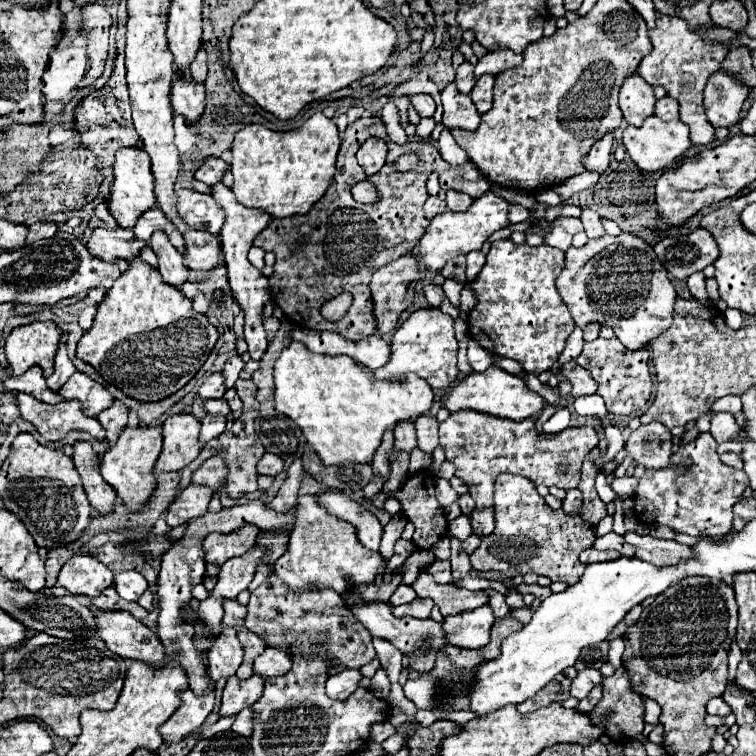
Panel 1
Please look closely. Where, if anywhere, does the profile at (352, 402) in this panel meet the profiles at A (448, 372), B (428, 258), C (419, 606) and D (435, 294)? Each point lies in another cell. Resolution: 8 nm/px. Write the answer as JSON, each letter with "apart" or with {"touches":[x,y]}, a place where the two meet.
{"A":{"touches":[404,374]},"B":"apart","C":"apart","D":"apart"}

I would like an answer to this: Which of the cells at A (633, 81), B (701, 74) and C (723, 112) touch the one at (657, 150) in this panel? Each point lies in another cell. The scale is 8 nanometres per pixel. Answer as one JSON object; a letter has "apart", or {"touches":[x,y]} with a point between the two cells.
{"A":{"touches":[641,124]},"B":{"touches":[688,129]},"C":"apart"}

